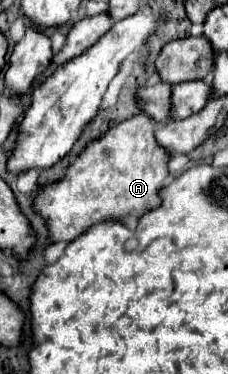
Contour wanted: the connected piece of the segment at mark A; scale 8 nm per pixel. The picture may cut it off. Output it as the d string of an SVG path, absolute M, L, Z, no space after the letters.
M140 112L138 116L132 116L130 120L120 122L118 126L110 128L100 140L88 144L88 148L72 162L72 166L68 168L66 176L60 182L44 186L36 198L36 212L40 212L44 216L44 220L48 222L50 238L64 240L64 242L78 238L92 224L98 224L108 218L116 218L116 220L124 222L128 228L134 228L134 226L138 226L138 218L146 210L160 206L160 200L162 200L160 190L170 176L168 160L170 160L168 150L164 150L156 142L154 120L146 112Z

